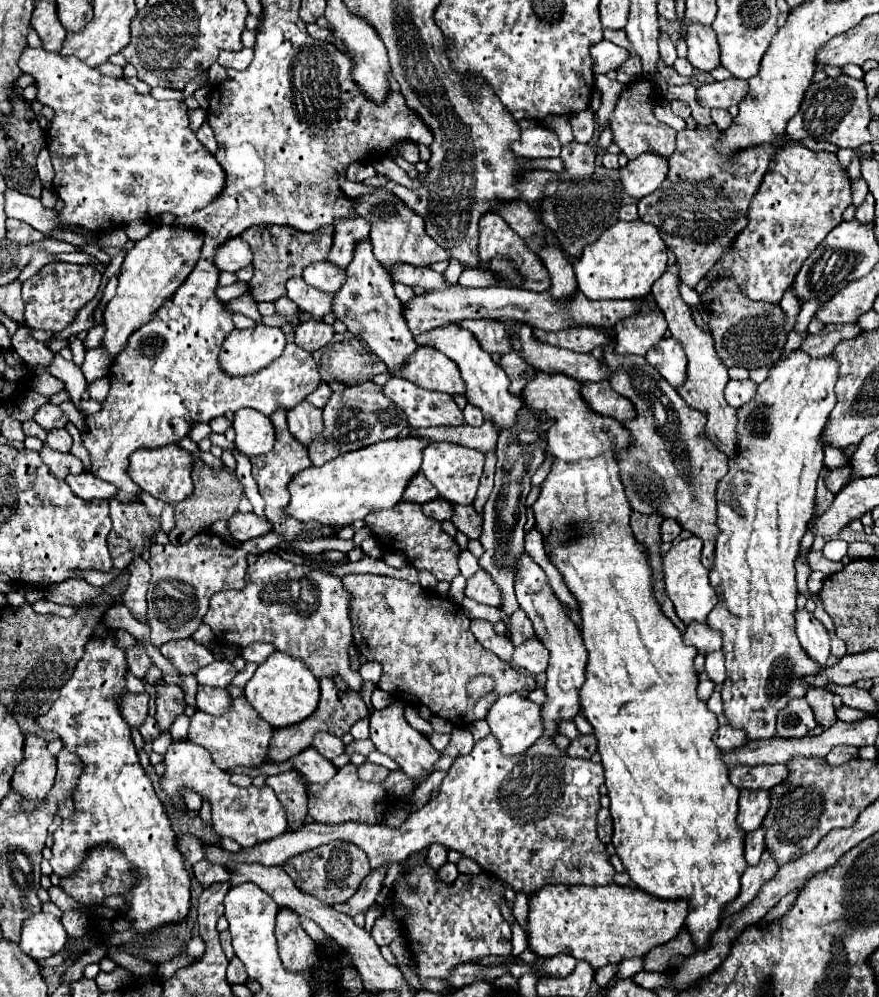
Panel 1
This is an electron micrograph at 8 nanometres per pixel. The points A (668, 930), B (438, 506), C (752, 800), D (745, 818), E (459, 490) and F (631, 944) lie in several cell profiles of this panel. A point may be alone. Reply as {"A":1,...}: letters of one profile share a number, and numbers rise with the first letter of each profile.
{"A":1,"B":2,"C":3,"D":3,"E":4,"F":1}

